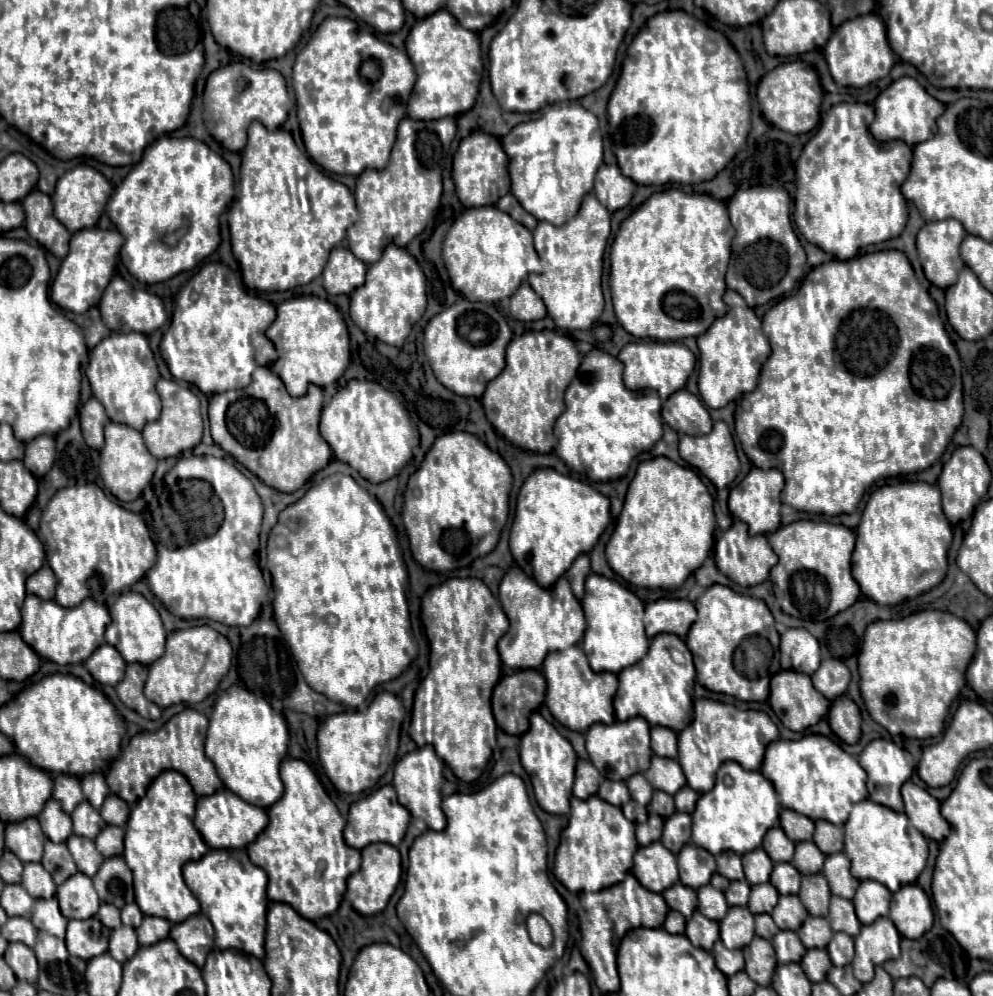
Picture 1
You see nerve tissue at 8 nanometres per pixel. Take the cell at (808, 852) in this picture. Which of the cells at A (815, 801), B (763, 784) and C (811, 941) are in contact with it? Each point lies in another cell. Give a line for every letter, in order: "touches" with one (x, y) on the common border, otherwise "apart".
A: apart
B: apart
C: apart

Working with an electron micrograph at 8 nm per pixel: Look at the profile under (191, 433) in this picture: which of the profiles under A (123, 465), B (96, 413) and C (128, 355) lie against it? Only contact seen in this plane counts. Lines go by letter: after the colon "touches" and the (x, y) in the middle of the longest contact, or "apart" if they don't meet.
A: touches (147, 447)
B: apart
C: touches (160, 403)

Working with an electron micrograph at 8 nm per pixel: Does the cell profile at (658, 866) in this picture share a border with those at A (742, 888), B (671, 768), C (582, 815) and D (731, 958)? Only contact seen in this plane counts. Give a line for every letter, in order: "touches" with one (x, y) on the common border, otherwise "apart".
A: apart
B: apart
C: touches (632, 859)
D: apart

